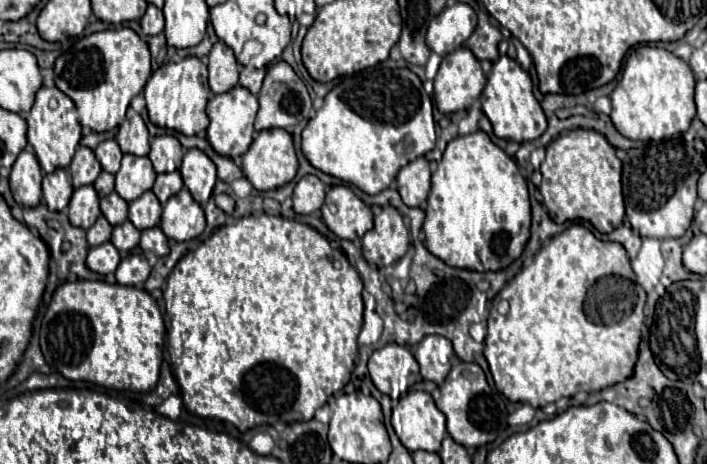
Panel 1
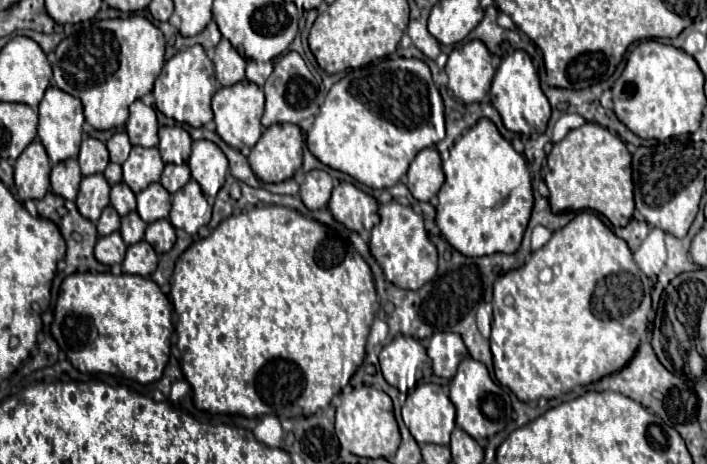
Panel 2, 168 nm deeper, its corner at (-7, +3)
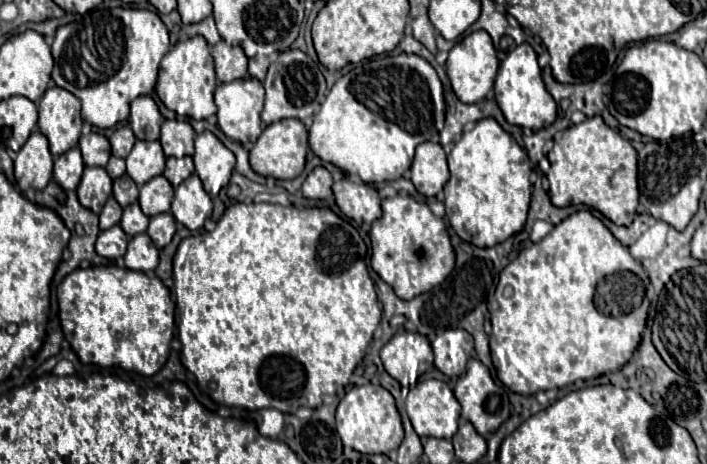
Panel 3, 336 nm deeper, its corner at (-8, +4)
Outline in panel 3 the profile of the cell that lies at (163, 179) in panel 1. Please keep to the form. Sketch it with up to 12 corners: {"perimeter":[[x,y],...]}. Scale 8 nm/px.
{"perimeter":[[167,158],[163,176],[177,188],[191,172],[191,158],[187,166],[179,158]]}

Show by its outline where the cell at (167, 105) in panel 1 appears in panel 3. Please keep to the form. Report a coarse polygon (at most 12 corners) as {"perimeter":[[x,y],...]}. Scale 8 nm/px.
{"perimeter":[[203,36],[161,60],[155,92],[175,114],[217,112],[213,56]]}

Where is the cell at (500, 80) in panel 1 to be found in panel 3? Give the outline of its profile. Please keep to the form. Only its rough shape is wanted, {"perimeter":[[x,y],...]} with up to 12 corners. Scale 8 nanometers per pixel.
{"perimeter":[[517,46],[501,62],[495,100],[509,124],[541,130],[557,104],[537,54]]}

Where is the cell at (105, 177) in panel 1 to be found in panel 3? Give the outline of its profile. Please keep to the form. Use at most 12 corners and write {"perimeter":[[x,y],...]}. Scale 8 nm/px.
{"perimeter":[[111,158],[105,166],[107,174],[115,180],[125,174],[125,160]]}

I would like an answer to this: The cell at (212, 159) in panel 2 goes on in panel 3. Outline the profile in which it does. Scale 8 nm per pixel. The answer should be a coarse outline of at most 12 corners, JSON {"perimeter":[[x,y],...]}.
{"perimeter":[[215,134],[195,138],[193,160],[207,194],[229,184],[233,152]]}

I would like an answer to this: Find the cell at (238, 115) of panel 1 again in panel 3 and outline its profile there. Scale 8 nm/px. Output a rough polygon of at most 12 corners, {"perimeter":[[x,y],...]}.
{"perimeter":[[241,78],[215,88],[217,124],[253,144],[265,124],[263,84]]}

